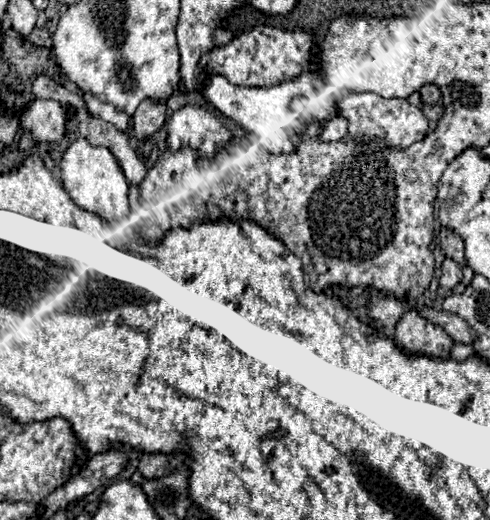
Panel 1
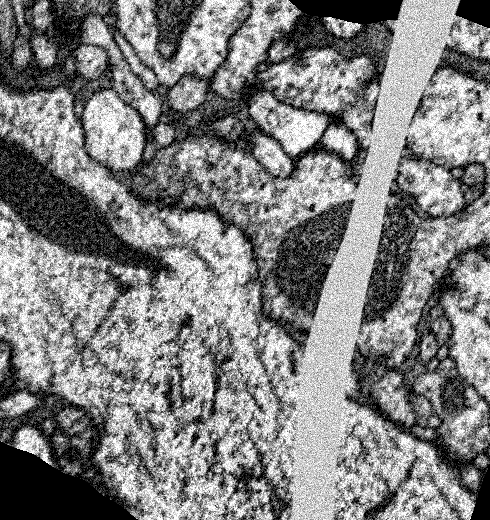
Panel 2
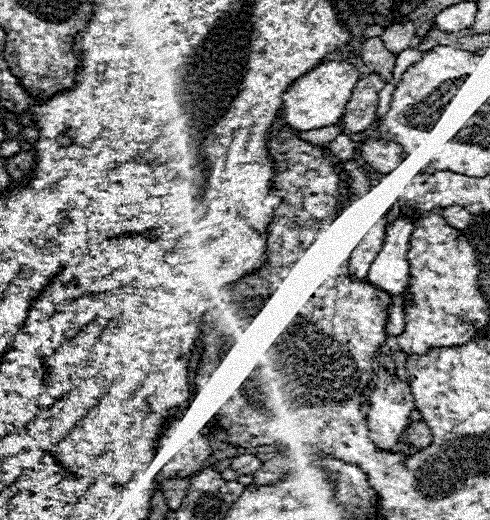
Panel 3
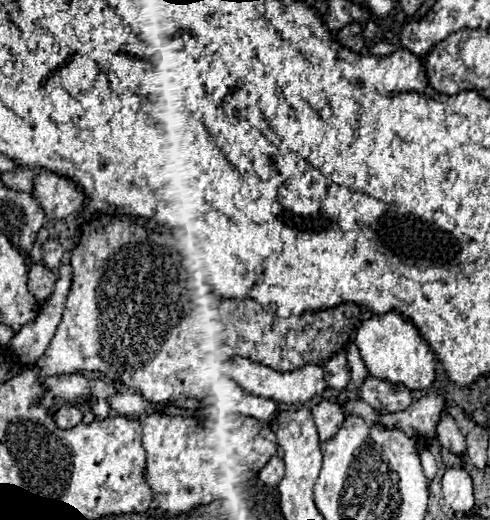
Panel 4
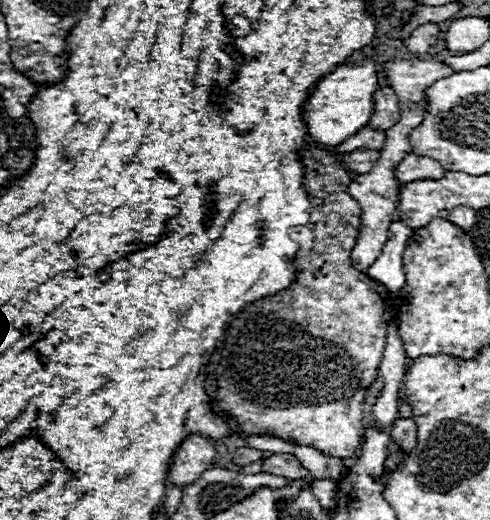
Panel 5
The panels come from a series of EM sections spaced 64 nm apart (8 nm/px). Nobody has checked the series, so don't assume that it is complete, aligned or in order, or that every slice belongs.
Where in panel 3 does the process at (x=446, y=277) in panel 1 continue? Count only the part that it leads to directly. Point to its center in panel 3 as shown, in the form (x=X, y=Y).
(x=244, y=465)

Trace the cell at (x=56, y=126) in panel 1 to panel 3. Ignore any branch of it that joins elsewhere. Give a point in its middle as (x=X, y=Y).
(x=382, y=62)

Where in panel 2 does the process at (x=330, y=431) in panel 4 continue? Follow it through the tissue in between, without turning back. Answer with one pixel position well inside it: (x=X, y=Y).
(x=192, y=91)

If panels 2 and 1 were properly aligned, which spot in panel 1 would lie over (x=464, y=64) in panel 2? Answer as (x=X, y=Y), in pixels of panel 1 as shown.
(x=356, y=5)

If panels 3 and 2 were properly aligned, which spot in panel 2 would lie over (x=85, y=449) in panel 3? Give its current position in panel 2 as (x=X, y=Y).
(x=372, y=480)

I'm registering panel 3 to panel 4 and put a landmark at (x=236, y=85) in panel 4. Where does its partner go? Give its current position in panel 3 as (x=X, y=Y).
(x=67, y=274)

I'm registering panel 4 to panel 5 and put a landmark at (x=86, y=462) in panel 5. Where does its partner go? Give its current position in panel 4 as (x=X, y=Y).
(x=53, y=96)

